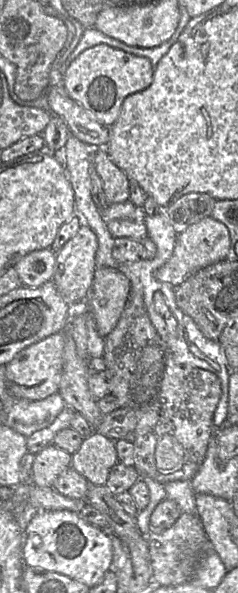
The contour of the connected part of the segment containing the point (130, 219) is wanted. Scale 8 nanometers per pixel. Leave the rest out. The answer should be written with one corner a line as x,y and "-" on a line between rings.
128,199
122,203
110,204
100,214
114,238
125,237
136,241
148,238
143,206
136,206

